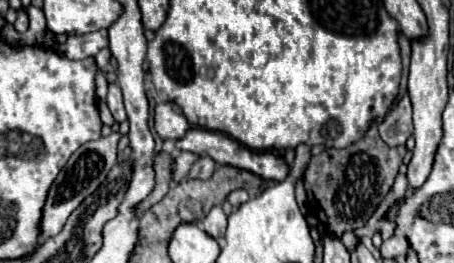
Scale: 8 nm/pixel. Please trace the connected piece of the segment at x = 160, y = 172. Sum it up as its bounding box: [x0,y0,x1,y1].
[141,152,171,212]

